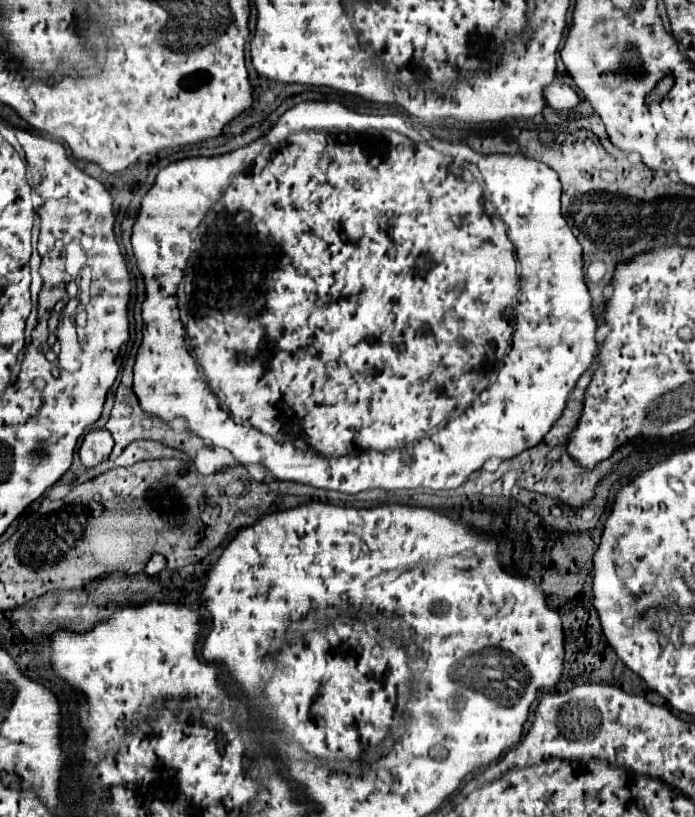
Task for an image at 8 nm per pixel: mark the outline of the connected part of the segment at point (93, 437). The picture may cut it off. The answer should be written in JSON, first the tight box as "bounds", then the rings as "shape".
{"bounds":[78,429,112,467],"shape":[[[92,429],[84,435],[78,455],[84,467],[94,467],[104,459],[108,459],[110,451],[112,451],[112,435],[106,429]]]}

